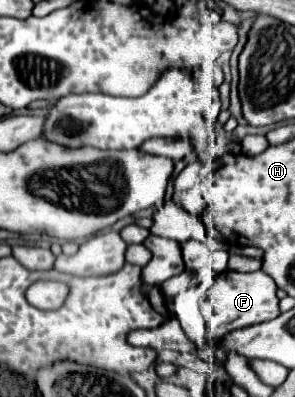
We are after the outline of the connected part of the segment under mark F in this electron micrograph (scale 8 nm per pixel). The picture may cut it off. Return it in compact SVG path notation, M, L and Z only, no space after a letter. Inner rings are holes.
M225 270L223 274L219 274L215 284L201 298L201 312L207 322L207 340L217 342L235 328L243 328L279 316L279 298L275 296L275 292L275 280L271 280L271 276L267 276L261 270L249 274Z

